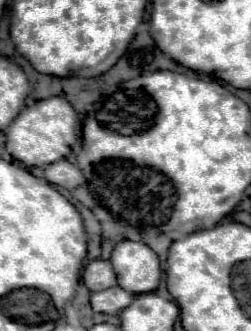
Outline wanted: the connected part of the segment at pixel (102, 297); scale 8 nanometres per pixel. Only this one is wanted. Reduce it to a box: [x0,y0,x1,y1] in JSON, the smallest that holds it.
[91,286,133,314]

